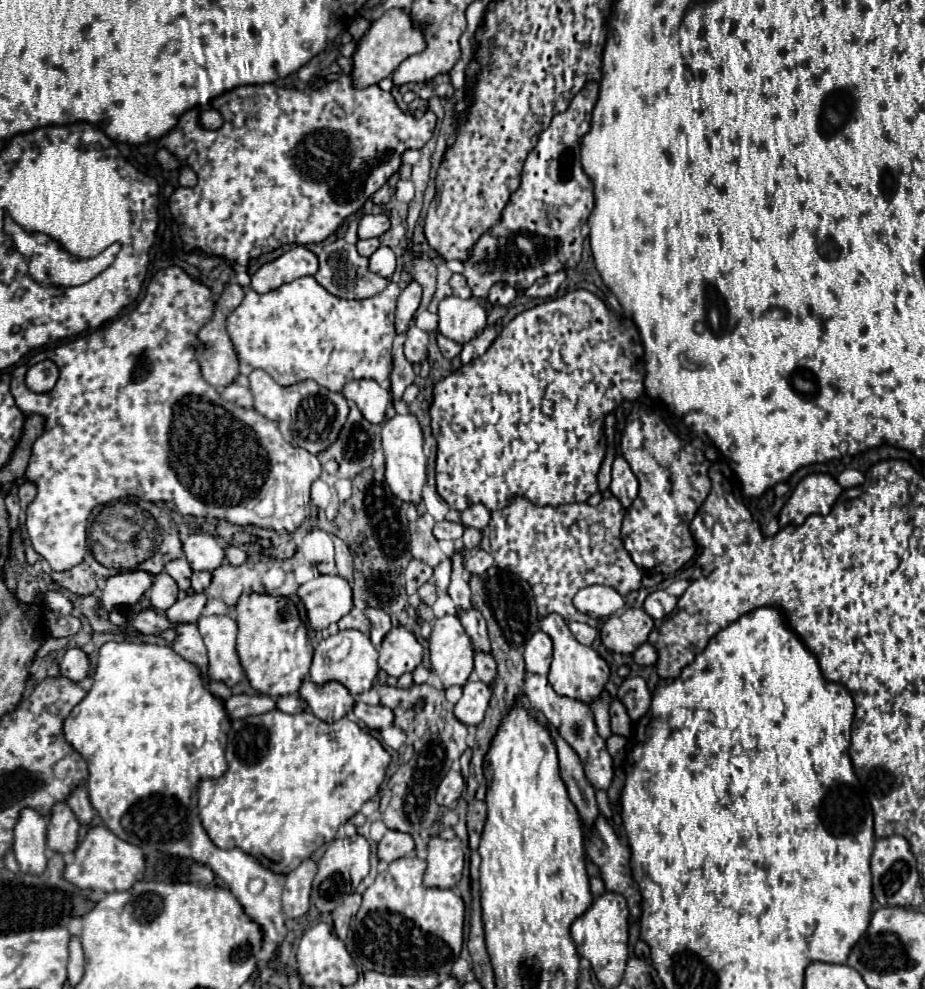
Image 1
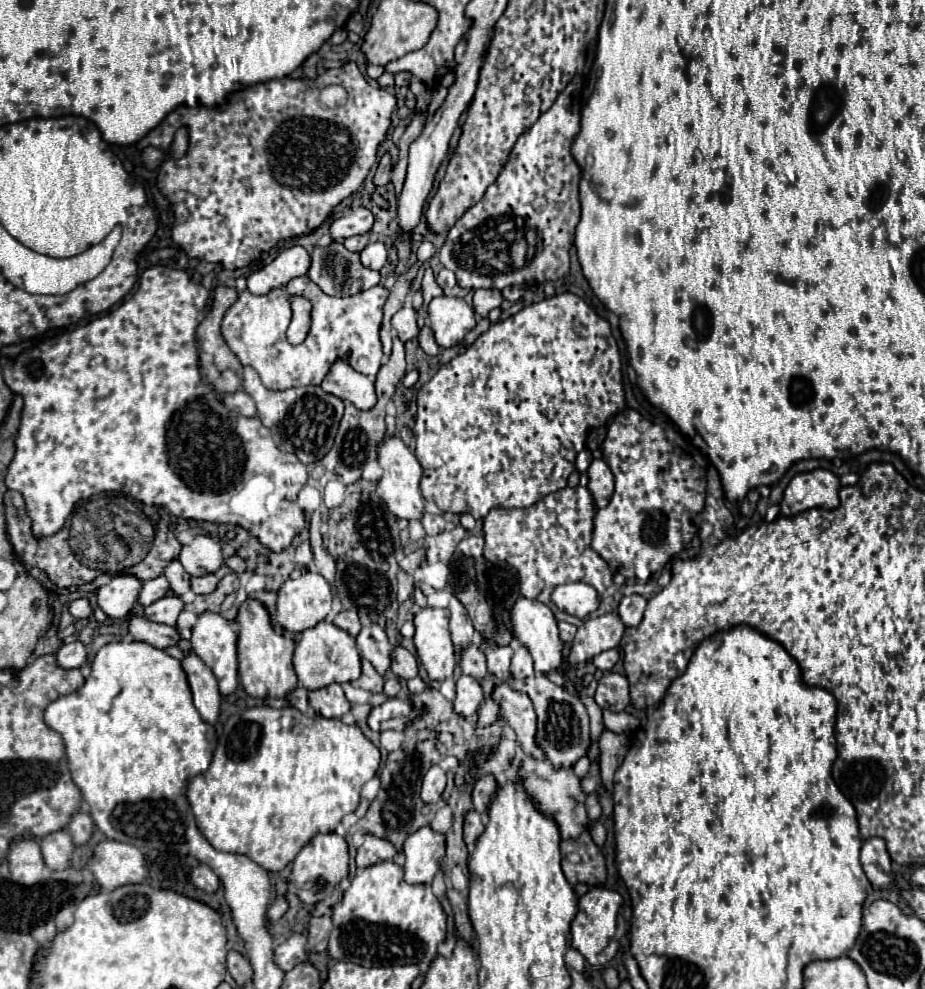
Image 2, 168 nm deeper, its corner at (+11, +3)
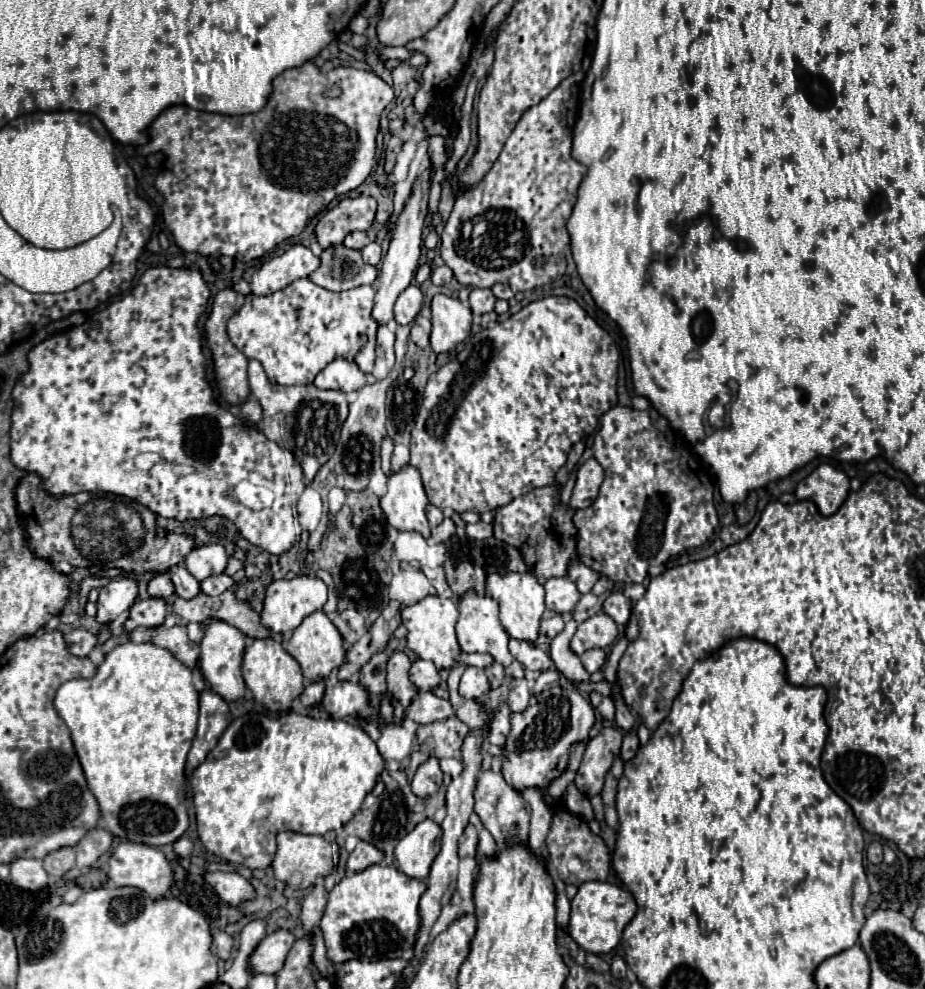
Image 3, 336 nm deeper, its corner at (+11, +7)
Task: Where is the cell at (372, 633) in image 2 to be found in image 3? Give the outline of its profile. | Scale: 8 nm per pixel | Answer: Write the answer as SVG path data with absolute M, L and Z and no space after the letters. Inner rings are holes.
M392 652L388 658L388 694L404 708L408 708L418 696L416 686L408 678L408 670L408 656L404 652Z

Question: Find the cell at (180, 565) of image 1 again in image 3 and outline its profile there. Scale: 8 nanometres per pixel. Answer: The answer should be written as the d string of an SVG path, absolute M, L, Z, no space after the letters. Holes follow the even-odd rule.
M184 564L174 566L170 570L170 578L172 578L172 582L176 586L176 594L180 598L190 600L190 598L196 598L200 594L200 582L184 568Z

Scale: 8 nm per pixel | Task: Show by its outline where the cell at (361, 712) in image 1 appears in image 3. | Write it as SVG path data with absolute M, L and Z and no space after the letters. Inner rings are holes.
M420 692L416 702L412 702L412 706L406 708L404 720L430 724L430 722L442 722L452 716L454 716L454 708L448 700L438 698L434 692Z

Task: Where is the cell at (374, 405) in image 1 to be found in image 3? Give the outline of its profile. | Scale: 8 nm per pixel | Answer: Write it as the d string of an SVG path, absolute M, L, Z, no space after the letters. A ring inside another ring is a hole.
M334 360L330 362L316 378L314 386L320 390L342 390L342 392L354 392L366 384L364 372L354 362L348 360Z

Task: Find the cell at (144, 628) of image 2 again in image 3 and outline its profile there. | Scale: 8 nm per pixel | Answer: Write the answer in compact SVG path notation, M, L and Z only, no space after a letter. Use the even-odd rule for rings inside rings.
M172 626L168 630L150 630L152 642L160 648L166 648L168 652L172 652L178 660L182 660L190 670L198 664L200 658L200 650L196 642L190 642L186 628L184 626Z

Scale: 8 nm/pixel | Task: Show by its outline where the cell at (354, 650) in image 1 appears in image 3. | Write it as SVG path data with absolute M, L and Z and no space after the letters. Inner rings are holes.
M314 612L308 618L304 618L300 622L300 626L294 630L294 634L292 634L292 638L290 638L288 646L286 646L286 652L292 654L298 660L298 664L302 666L304 678L308 682L318 682L322 678L328 678L328 674L344 662L346 654L342 650L342 642L344 640L342 640L340 632L326 618L326 614L324 612Z

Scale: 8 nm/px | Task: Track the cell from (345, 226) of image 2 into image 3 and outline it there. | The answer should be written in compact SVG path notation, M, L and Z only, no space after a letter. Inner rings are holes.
M372 196L344 198L336 206L324 212L314 232L320 248L332 248L340 244L354 230L368 230L376 214L376 200Z

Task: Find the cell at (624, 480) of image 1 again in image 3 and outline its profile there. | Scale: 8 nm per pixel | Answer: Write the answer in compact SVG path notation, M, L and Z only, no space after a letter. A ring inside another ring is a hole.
M588 458L588 460L578 468L576 484L574 484L574 490L572 490L572 496L570 496L570 504L568 504L568 506L570 506L572 510L588 508L588 506L594 502L602 480L604 480L604 470L602 470L602 466L600 466L594 458Z

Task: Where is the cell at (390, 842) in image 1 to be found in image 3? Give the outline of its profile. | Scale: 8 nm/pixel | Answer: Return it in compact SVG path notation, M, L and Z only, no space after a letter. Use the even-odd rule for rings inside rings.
M358 842L356 850L350 854L346 868L350 872L362 872L364 868L372 866L372 864L380 864L384 860L384 854L380 854L380 850L376 850L376 846L368 844L368 842Z

